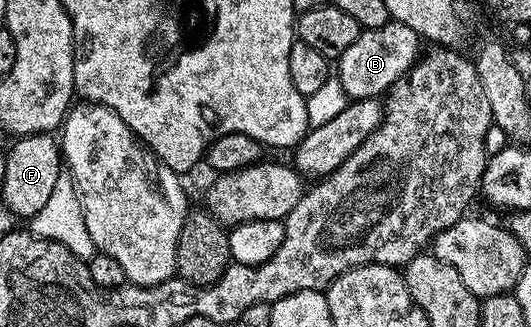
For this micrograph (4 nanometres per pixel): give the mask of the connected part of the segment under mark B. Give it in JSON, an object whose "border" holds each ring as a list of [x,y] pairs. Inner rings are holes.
{"border":[[[399,21],[384,23],[384,27],[362,29],[356,43],[336,59],[336,76],[350,101],[363,101],[369,97],[381,98],[389,94],[396,82],[403,80],[423,52],[424,42]]]}

